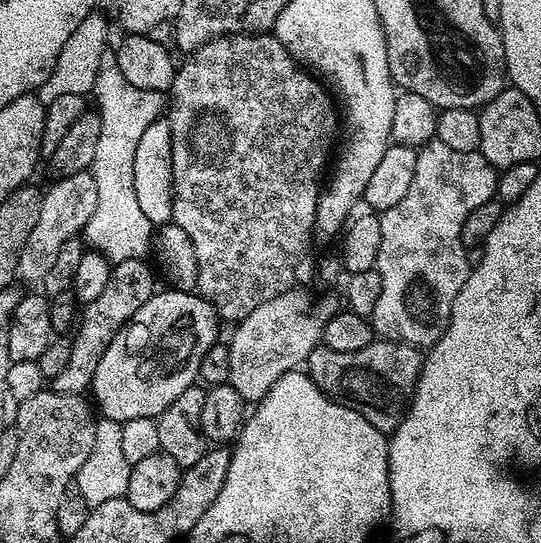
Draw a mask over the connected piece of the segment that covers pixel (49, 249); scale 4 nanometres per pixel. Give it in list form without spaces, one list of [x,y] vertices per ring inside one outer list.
[[[90,172],[59,177],[54,183],[56,184],[48,190],[45,189],[43,193],[40,219],[36,222],[32,234],[28,234],[28,241],[24,244],[17,262],[19,277],[34,284],[39,283],[46,276],[64,243],[79,237],[85,231],[88,219],[95,213],[99,198],[95,178]]]

